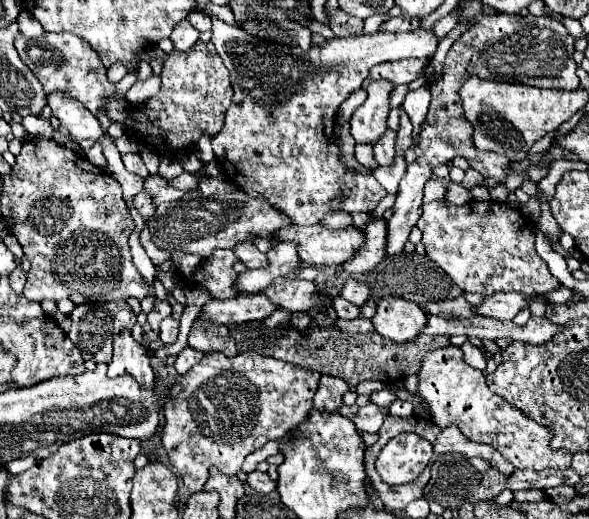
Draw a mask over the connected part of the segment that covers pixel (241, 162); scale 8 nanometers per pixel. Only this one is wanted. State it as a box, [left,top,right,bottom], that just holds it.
[212,18,438,226]

